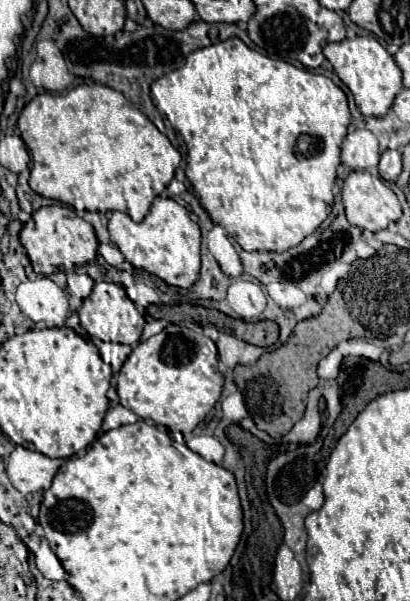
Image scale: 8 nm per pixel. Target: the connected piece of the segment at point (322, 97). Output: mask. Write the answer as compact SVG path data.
M229 38L225 42L191 52L187 56L187 62L181 68L171 70L169 74L161 76L151 86L151 98L153 98L153 104L159 110L159 114L165 116L173 124L175 130L179 130L179 134L183 136L183 140L187 144L185 174L187 174L187 180L191 182L193 190L197 192L203 208L207 210L207 214L211 216L211 220L215 224L223 226L227 230L227 234L239 242L239 246L243 250L285 252L285 250L297 246L299 242L303 242L309 234L313 234L323 224L323 220L329 216L331 204L333 204L333 184L337 178L337 166L341 164L341 158L339 158L341 156L341 142L347 134L347 126L351 122L351 112L347 106L345 92L327 76L315 74L307 68L297 68L285 60L273 60L269 56L263 56L263 54L247 48L239 38Z

